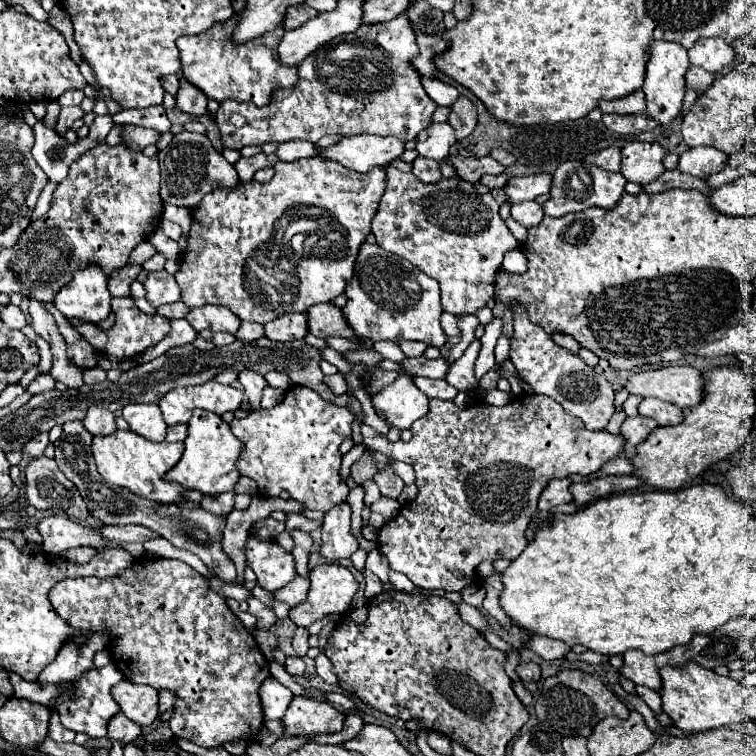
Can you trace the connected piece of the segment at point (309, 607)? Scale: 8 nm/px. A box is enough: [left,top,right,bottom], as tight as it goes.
[290,564,358,626]

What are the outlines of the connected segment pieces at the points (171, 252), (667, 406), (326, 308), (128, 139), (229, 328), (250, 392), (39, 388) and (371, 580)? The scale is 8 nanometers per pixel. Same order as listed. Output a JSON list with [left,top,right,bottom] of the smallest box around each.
[[150,230,178,260],[638,398,684,426],[306,304,360,342],[124,126,160,150],[184,304,240,334],[238,370,266,412],[28,374,56,394],[362,568,382,600]]

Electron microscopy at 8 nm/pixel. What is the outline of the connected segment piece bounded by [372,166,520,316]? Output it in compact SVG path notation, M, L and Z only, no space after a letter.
M392 166L388 170L388 186L382 196L380 208L372 220L372 234L386 252L392 252L400 258L412 262L426 276L438 280L442 290L442 308L454 316L474 314L484 308L486 302L494 296L492 278L502 266L502 256L508 250L516 250L520 244L508 230L506 222L500 218L500 206L490 192L478 194L476 186L460 178L442 178L438 184L422 184L412 178L412 174L400 172Z

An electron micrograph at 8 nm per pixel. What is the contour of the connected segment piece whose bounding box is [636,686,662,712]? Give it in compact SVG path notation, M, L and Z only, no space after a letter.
M636 686L636 694L652 708L652 712L660 712L660 710L662 710L662 706L660 706L660 696L658 696L654 690L650 690L648 686Z

